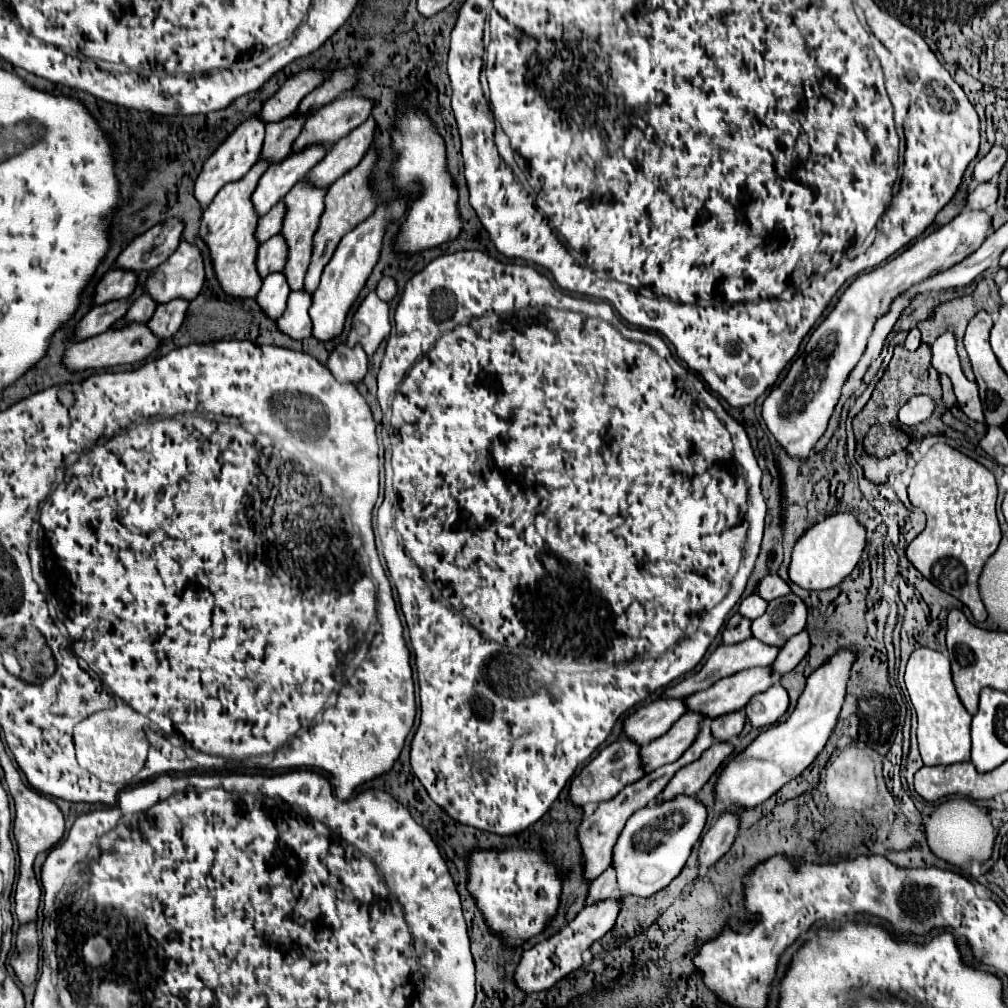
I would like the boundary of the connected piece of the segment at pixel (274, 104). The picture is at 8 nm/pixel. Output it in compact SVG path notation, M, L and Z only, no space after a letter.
M305 70L305 72L299 72L295 76L291 76L277 94L273 94L261 108L259 112L259 118L269 124L269 122L279 122L283 120L285 116L291 116L299 102L303 100L305 94L309 94L311 90L315 90L319 84L321 84L323 76L319 72L313 72L313 70Z

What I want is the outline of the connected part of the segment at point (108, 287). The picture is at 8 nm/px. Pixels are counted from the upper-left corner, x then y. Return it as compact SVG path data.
M109 270L95 286L93 294L93 304L107 304L119 298L127 298L133 294L137 284L137 278L133 272L123 272L123 270Z

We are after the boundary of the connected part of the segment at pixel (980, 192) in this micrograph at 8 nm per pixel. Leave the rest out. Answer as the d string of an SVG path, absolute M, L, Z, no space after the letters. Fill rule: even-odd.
M995 182L979 184L977 188L973 186L967 196L967 206L971 210L987 210L995 202L997 202L997 184Z

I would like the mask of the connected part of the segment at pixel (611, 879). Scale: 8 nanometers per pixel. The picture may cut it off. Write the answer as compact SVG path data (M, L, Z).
M607 868L607 872L603 872L599 878L595 878L589 884L589 892L587 892L587 904L595 904L599 900L607 900L611 898L615 890L615 872L611 868Z

